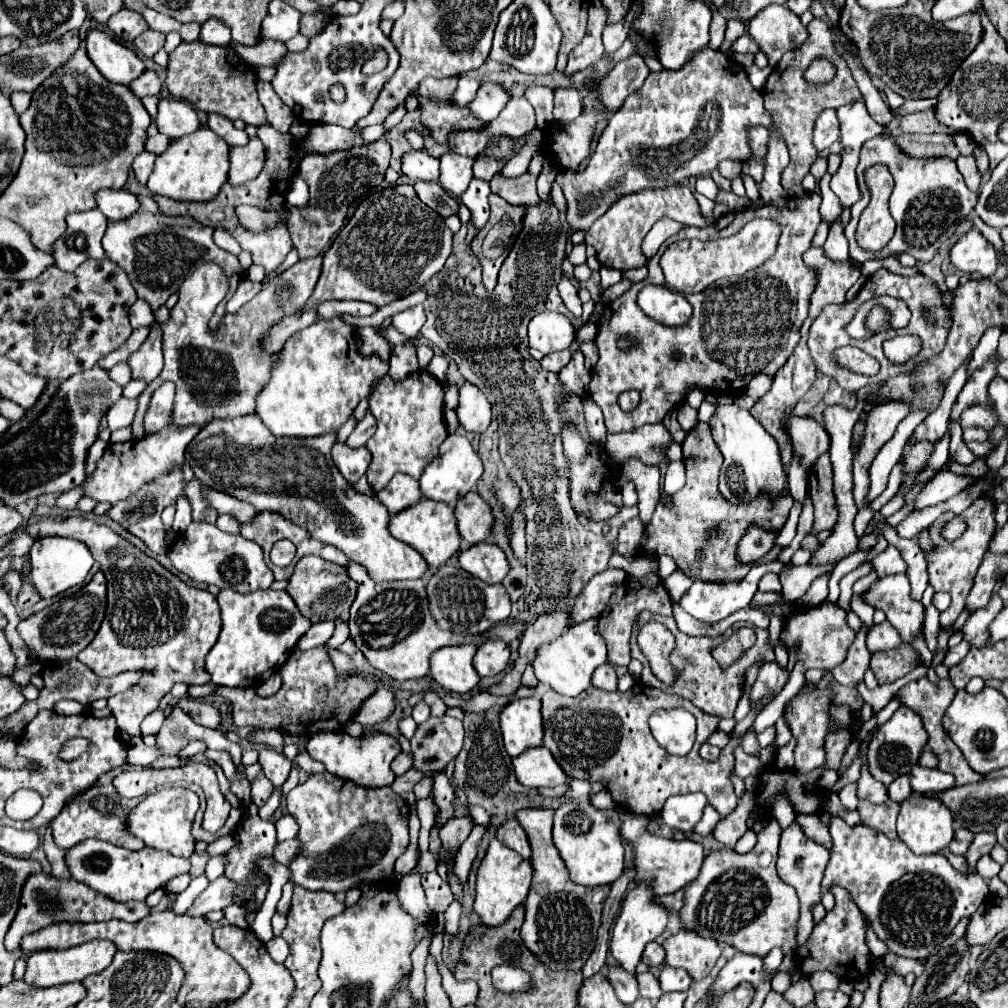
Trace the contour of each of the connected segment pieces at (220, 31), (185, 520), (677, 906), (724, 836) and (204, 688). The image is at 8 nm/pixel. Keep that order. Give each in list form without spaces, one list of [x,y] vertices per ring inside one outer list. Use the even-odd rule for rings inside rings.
[[[207,19],[207,23],[203,23],[201,27],[199,39],[211,45],[225,45],[225,43],[231,43],[231,39],[225,37],[225,33],[229,31],[227,27],[223,27],[223,23],[219,23],[219,19]]]
[[[181,495],[177,499],[175,507],[177,507],[177,515],[175,515],[175,521],[173,521],[173,531],[177,535],[181,535],[187,529],[187,525],[191,523],[191,505],[189,505],[189,499]]]
[[[685,889],[675,891],[671,895],[661,895],[655,899],[655,903],[663,903],[663,907],[667,907],[669,913],[679,913],[683,907],[683,895],[685,895]]]
[[[745,793],[745,799],[737,803],[735,811],[731,815],[727,815],[725,819],[721,819],[717,823],[717,827],[713,829],[713,835],[717,841],[721,841],[723,845],[727,845],[729,849],[733,849],[737,845],[737,841],[745,835],[747,831],[747,817],[753,811],[755,801],[749,793]]]
[[[203,683],[203,685],[191,685],[189,687],[189,697],[195,697],[195,699],[199,699],[199,697],[209,697],[209,695],[213,695],[215,691],[219,689],[219,685],[215,685],[215,683]]]

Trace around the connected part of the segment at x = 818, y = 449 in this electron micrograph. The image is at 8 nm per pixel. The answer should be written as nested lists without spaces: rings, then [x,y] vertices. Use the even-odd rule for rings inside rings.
[[[791,415],[785,423],[787,437],[791,439],[793,455],[799,459],[803,469],[811,469],[811,465],[829,451],[831,439],[821,423],[811,417]]]

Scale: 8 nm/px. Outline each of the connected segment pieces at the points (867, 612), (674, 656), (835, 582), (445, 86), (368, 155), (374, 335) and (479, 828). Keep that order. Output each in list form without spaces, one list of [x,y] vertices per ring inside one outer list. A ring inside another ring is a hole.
[[[853,595],[853,599],[851,599],[851,609],[861,617],[861,621],[867,625],[867,631],[869,631],[873,627],[875,609],[871,605],[867,605],[867,603],[861,603],[861,599],[857,595]]]
[[[643,613],[643,615],[639,617],[639,621],[635,623],[635,627],[633,627],[633,637],[631,637],[631,657],[639,659],[639,661],[643,663],[641,681],[643,681],[645,685],[657,687],[657,689],[661,689],[661,691],[671,691],[671,693],[675,693],[675,695],[681,695],[683,699],[689,699],[695,707],[699,707],[699,709],[705,711],[705,713],[719,715],[719,717],[733,717],[733,713],[735,713],[735,705],[737,705],[737,701],[739,701],[739,697],[741,697],[741,683],[743,683],[743,675],[745,675],[745,671],[747,671],[747,669],[749,669],[749,667],[751,667],[751,665],[763,655],[763,653],[765,653],[765,661],[773,661],[773,659],[775,659],[771,647],[767,645],[767,631],[765,631],[765,629],[759,629],[759,627],[755,627],[753,623],[737,623],[735,627],[739,627],[739,625],[747,625],[747,627],[751,627],[751,629],[755,631],[755,635],[757,635],[757,643],[755,643],[751,649],[747,649],[747,651],[741,655],[741,659],[733,661],[733,665],[729,665],[727,669],[723,669],[723,667],[711,657],[711,653],[709,653],[709,651],[717,645],[717,641],[711,641],[709,637],[691,637],[691,635],[683,635],[683,633],[679,633],[677,623],[675,623],[673,617],[661,617],[661,615],[649,615],[649,613]],[[651,619],[663,623],[663,625],[673,633],[673,637],[675,637],[675,649],[671,651],[669,659],[671,659],[673,667],[679,671],[679,675],[677,675],[675,683],[671,683],[671,685],[665,685],[661,679],[657,679],[657,677],[653,675],[647,657],[641,653],[641,649],[639,649],[639,645],[637,645],[639,623],[647,623],[647,621],[651,621]]]
[[[869,550],[857,551],[836,564],[828,583],[829,595],[827,599],[829,599],[829,601],[833,601],[833,603],[838,602],[840,580],[843,576],[857,568],[866,559],[868,554]]]
[[[423,79],[423,83],[411,91],[411,97],[419,95],[439,95],[439,99],[449,99],[457,87],[457,79]]]
[[[379,139],[369,145],[351,147],[347,151],[331,151],[327,155],[305,155],[299,161],[297,175],[303,177],[305,183],[309,185],[311,199],[307,201],[307,207],[285,205],[285,215],[281,217],[275,209],[269,207],[261,209],[251,205],[239,205],[235,209],[239,223],[251,233],[261,233],[283,223],[293,239],[299,259],[317,257],[329,245],[333,235],[343,227],[343,221],[351,209],[355,195],[365,195],[367,191],[383,183],[385,169],[389,167],[389,159],[391,159],[391,147],[385,139]]]
[[[365,327],[365,329],[359,329],[359,351],[361,353],[377,353],[379,351],[379,357],[381,359],[389,359],[389,355],[391,355],[391,345],[389,345],[389,341],[385,341],[375,329],[371,329],[371,327]]]
[[[475,825],[471,835],[467,837],[467,841],[461,845],[459,849],[459,855],[455,857],[455,865],[453,865],[453,875],[459,877],[459,881],[465,885],[467,881],[467,875],[469,875],[469,869],[471,869],[471,863],[475,859],[475,853],[477,853],[477,845],[479,845],[479,839],[483,835],[483,825]]]

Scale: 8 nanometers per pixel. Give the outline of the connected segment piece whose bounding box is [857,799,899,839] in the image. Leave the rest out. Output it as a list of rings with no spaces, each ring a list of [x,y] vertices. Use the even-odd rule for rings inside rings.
[[[859,799],[857,811],[861,815],[861,823],[863,825],[873,827],[877,831],[883,831],[889,839],[897,837],[895,821],[897,821],[899,809],[883,809],[881,805],[875,805],[875,803],[869,803],[865,799]]]

